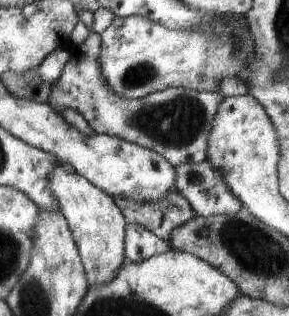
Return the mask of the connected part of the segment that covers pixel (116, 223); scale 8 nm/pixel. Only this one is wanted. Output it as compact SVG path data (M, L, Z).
M63 163L48 173L49 191L57 200L60 212L72 233L90 286L112 281L117 268L126 261L124 252L126 219L112 196L101 191L75 170L67 171Z

